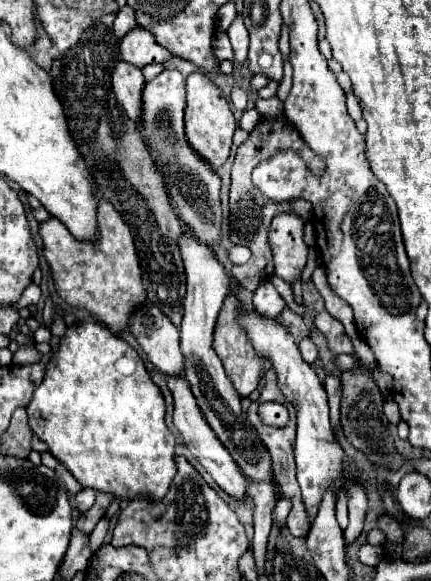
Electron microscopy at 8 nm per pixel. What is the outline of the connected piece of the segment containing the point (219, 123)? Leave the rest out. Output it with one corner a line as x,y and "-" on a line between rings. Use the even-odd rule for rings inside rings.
195,72
187,78
187,108
185,108
185,134
187,140
197,152
217,170
227,158
231,150
233,132
237,128
237,120
223,98
221,90
201,72

